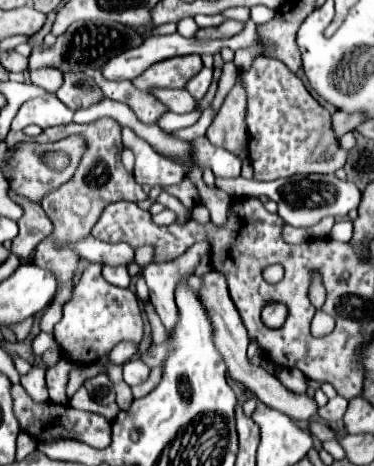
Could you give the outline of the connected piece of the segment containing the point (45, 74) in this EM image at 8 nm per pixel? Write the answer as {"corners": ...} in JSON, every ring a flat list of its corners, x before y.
{"corners":[[37,68,37,70,29,70,29,78,35,86,45,88,47,92,55,92,61,86,61,70,57,68]]}

